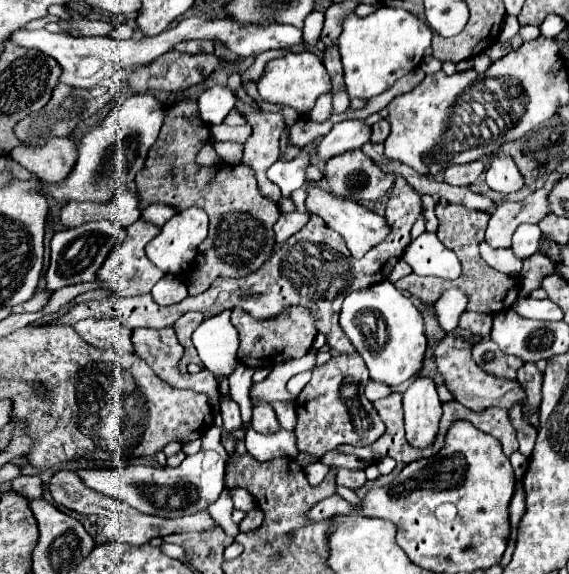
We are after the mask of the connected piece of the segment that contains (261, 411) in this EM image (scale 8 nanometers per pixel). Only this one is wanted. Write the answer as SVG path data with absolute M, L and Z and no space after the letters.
M256 402L254 404L254 412L252 412L252 428L262 432L262 434L272 434L272 432L278 432L282 430L278 418L276 418L276 412L270 404L264 404L264 402Z

